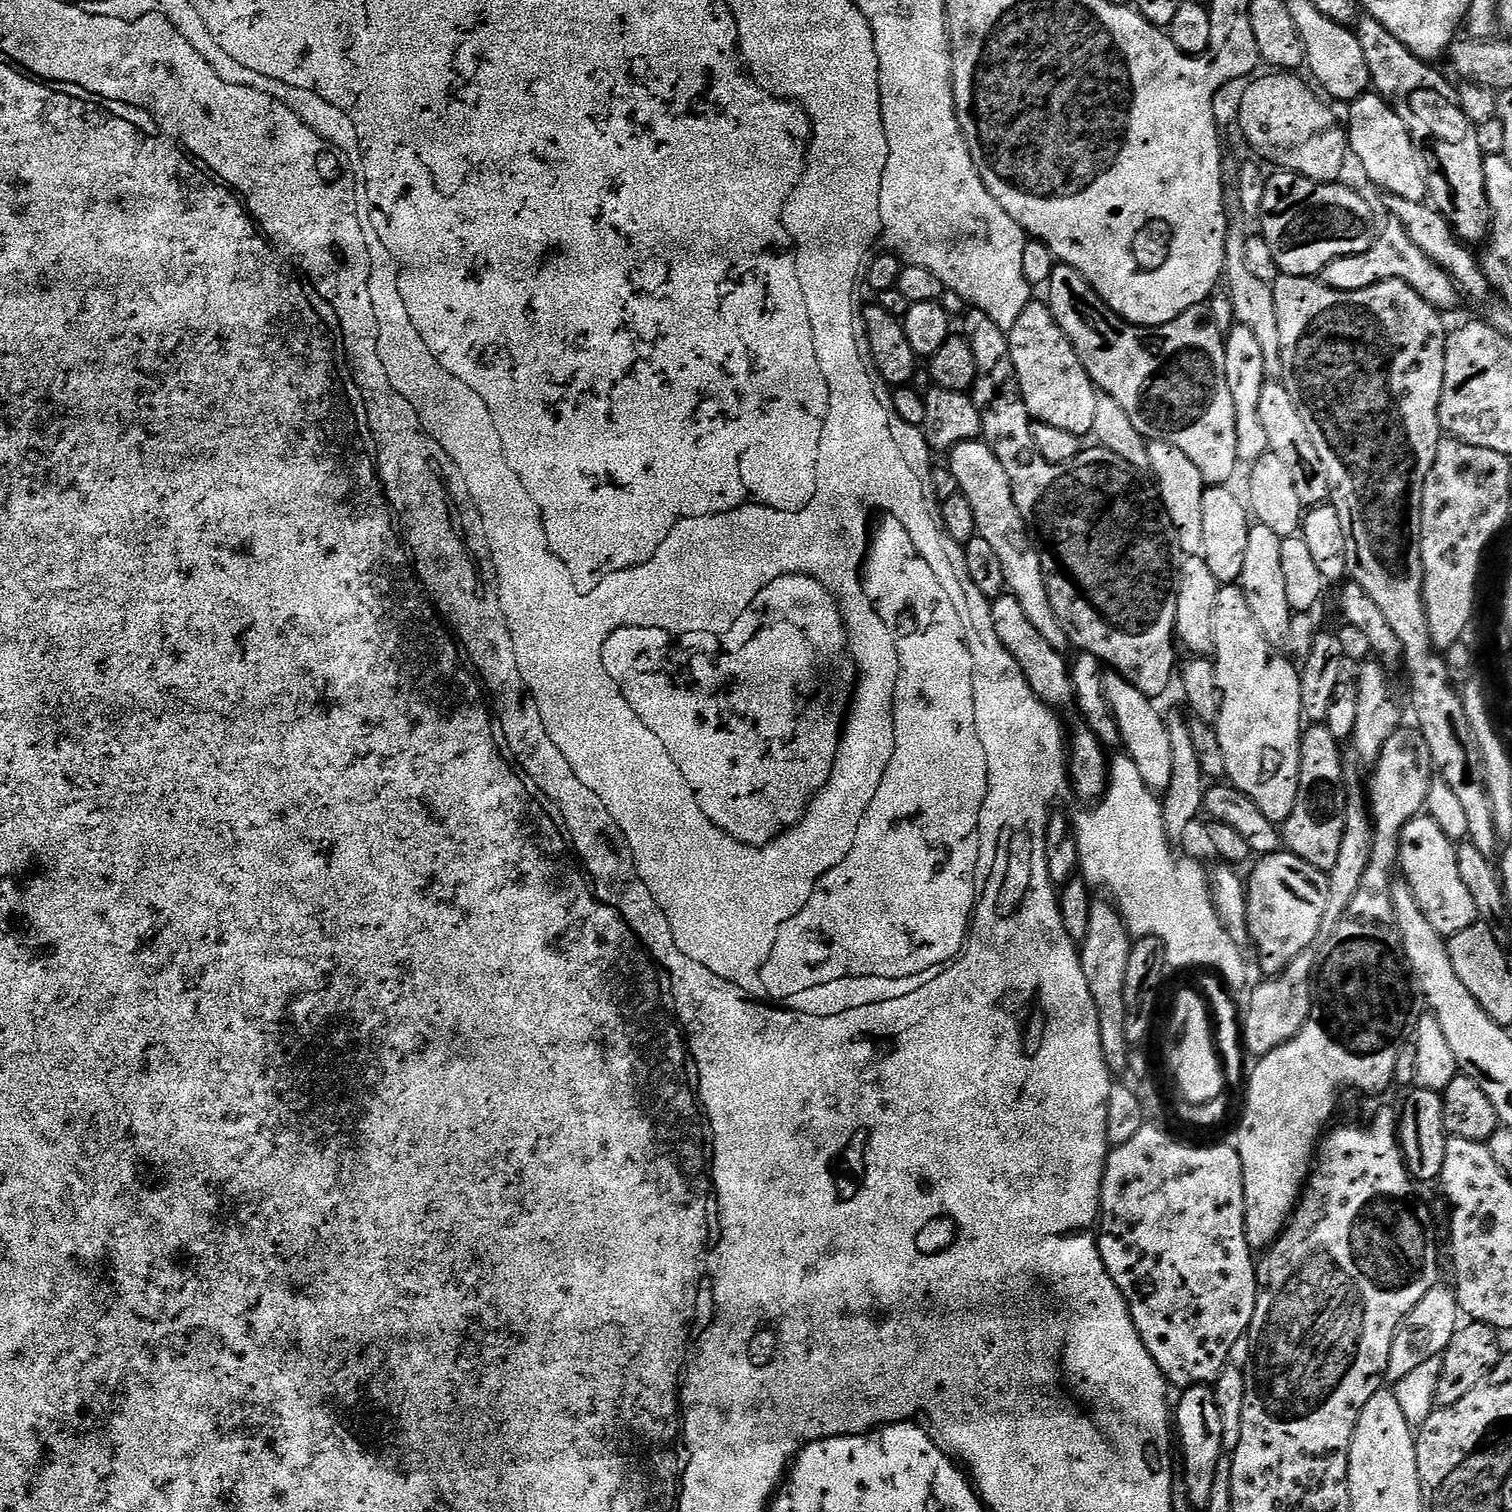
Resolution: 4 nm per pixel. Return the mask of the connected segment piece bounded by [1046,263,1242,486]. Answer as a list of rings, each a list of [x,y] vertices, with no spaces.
[[[1057,263],[1050,274],[1046,291],[1048,308],[1058,326],[1062,326],[1066,338],[1070,338],[1082,366],[1088,371],[1088,377],[1103,395],[1122,405],[1138,434],[1148,440],[1165,440],[1178,446],[1178,450],[1182,450],[1182,454],[1198,466],[1198,474],[1202,474],[1205,485],[1227,485],[1240,460],[1242,437],[1236,429],[1234,397],[1226,383],[1226,336],[1212,321],[1211,311],[1204,304],[1195,304],[1162,326],[1143,328],[1141,324],[1123,320],[1117,312],[1110,310],[1081,272],[1061,263]]]

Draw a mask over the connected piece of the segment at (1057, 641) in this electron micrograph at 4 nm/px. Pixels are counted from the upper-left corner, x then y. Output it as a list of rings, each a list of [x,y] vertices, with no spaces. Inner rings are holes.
[[[983,439],[962,442],[952,449],[946,460],[954,478],[960,487],[960,493],[970,502],[974,510],[974,522],[978,535],[990,542],[1002,564],[1007,591],[1022,605],[1026,618],[1030,618],[1033,626],[1038,626],[1038,634],[1054,646],[1054,650],[1067,653],[1070,645],[1066,630],[1058,622],[1054,610],[1050,606],[1050,598],[1046,590],[1046,578],[1042,574],[1040,549],[1032,539],[1022,514],[1018,514],[1018,506],[1014,506],[1014,494],[1010,490],[1010,478],[1006,478],[1006,470],[1002,470],[1002,462],[988,449]]]

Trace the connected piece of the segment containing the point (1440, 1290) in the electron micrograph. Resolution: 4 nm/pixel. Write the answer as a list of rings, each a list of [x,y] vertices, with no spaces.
[[[1447,1283],[1436,1284],[1426,1292],[1422,1301],[1414,1308],[1399,1326],[1395,1340],[1391,1346],[1390,1362],[1387,1364],[1385,1379],[1392,1384],[1401,1381],[1410,1374],[1415,1367],[1432,1357],[1443,1355],[1448,1348],[1459,1325],[1460,1311],[1457,1306],[1455,1291]]]

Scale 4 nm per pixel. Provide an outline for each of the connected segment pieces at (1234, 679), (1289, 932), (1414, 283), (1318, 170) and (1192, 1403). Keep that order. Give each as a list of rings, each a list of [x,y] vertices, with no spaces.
[[[1225,584],[1218,590],[1218,598],[1214,601],[1214,663],[1216,665],[1216,677],[1220,687],[1220,717],[1215,722],[1218,743],[1222,745],[1222,754],[1226,758],[1226,770],[1224,776],[1227,783],[1233,784],[1242,794],[1254,798],[1254,803],[1258,805],[1258,810],[1270,818],[1278,826],[1283,825],[1286,818],[1290,818],[1290,810],[1294,810],[1296,799],[1298,798],[1298,782],[1300,781],[1300,737],[1302,735],[1302,694],[1300,693],[1300,673],[1297,665],[1292,665],[1293,661],[1287,655],[1281,654],[1277,649],[1266,642],[1258,622],[1254,622],[1254,614],[1250,610],[1250,602],[1246,602],[1246,594],[1236,584]]]
[[[1287,850],[1259,857],[1251,868],[1252,877],[1246,880],[1246,930],[1260,951],[1261,970],[1275,974],[1282,972],[1298,954],[1309,951],[1316,935],[1321,935],[1328,901],[1328,873],[1310,866],[1310,862],[1302,862],[1302,858]]]
[[[1389,219],[1387,223],[1381,232],[1379,229],[1368,252],[1343,256],[1326,265],[1322,273],[1323,283],[1334,290],[1353,292],[1366,286],[1374,286],[1377,280],[1401,280],[1409,284],[1427,304],[1437,310],[1454,307],[1456,296],[1458,297],[1456,281],[1410,240],[1399,222]]]
[[[1284,70],[1271,74],[1273,76],[1257,75],[1240,96],[1240,132],[1245,142],[1261,161],[1276,164],[1272,166],[1277,169],[1296,172],[1318,184],[1339,181],[1344,159],[1350,156],[1348,133],[1341,117],[1339,120],[1308,89],[1307,79],[1299,80],[1296,77],[1299,75]]]
[[[1193,1384],[1179,1393],[1180,1401],[1174,1404],[1174,1432],[1178,1437],[1178,1456],[1184,1459],[1182,1475],[1186,1482],[1186,1494],[1190,1494],[1193,1509],[1210,1506],[1214,1494],[1214,1474],[1218,1474],[1218,1462],[1225,1455],[1222,1442],[1222,1410],[1218,1410],[1216,1390],[1210,1384]]]

